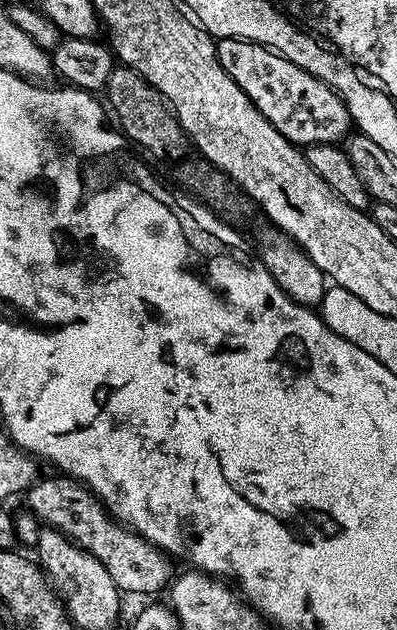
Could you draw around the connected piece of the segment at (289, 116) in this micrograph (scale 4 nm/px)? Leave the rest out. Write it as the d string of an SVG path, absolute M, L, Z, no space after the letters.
M217 39L217 60L227 73L247 93L247 97L294 145L336 143L350 134L349 107L333 88L316 79L299 65L284 59L272 47L252 43L249 39Z

